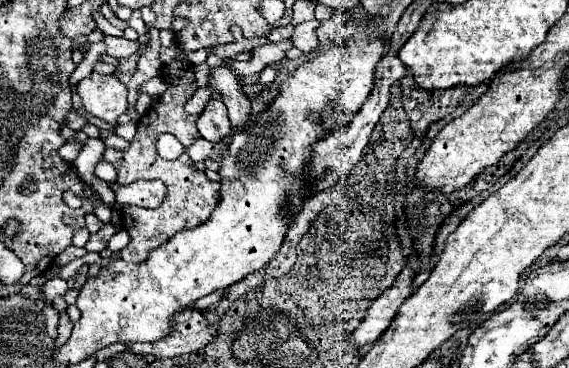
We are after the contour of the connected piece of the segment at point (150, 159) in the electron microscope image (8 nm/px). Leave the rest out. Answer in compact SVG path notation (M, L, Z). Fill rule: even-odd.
M170 63L162 71L164 73L160 73L160 77L170 85L170 89L166 93L162 93L160 99L152 105L152 109L140 119L136 137L132 139L130 147L126 151L118 151L118 149L106 149L104 151L104 159L118 169L118 179L116 179L118 185L130 185L138 179L160 179L166 185L166 197L164 197L164 203L160 207L144 209L144 207L128 205L120 211L122 227L130 233L130 243L120 251L120 257L124 261L134 261L134 263L144 261L152 247L166 243L174 233L202 225L208 219L208 215L212 215L212 211L218 203L220 183L208 181L206 175L194 167L194 163L190 161L190 157L186 153L182 153L176 161L166 161L156 153L156 141L162 133L170 133L170 135L178 137L178 141L184 147L192 145L200 137L200 133L196 129L198 117L184 113L184 103L196 91L190 65ZM166 69L178 71L178 73L166 73Z

